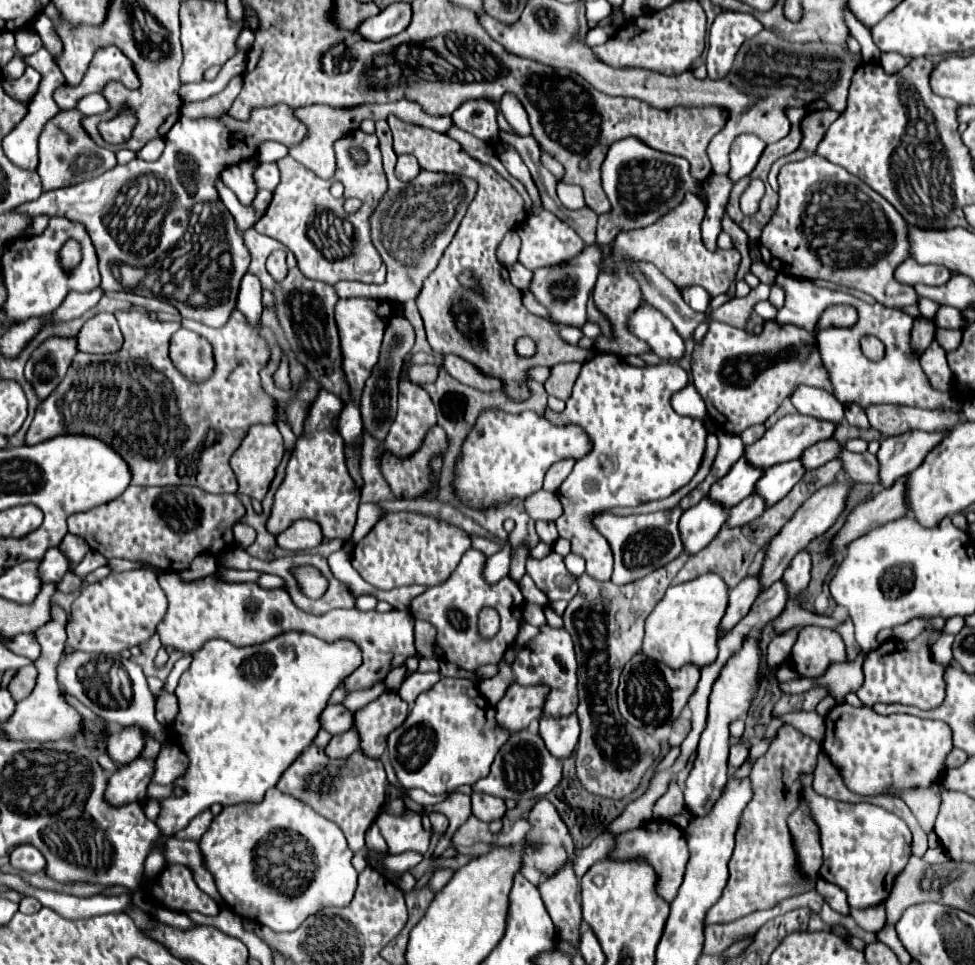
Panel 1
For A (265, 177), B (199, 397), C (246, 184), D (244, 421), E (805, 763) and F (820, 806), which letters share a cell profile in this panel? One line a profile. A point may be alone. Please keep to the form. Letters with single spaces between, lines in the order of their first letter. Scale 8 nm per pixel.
A
B D
C
E
F

